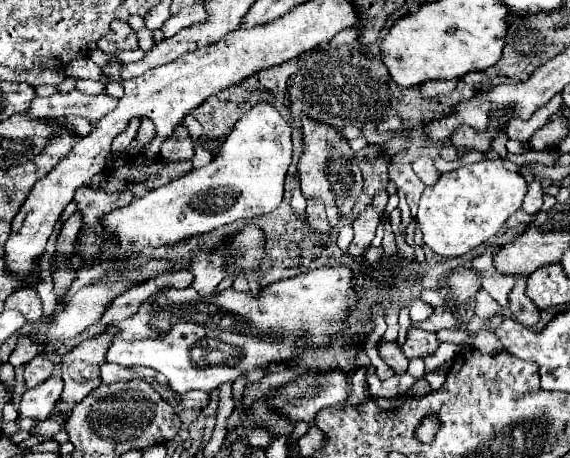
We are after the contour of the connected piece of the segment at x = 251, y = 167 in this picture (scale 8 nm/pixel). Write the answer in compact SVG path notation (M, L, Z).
M268 102L254 106L246 112L234 126L234 130L226 136L224 144L218 148L214 160L204 168L194 168L186 176L172 180L166 186L160 186L146 196L132 200L130 206L118 208L102 218L102 226L108 232L114 232L120 238L122 248L116 252L122 258L136 258L144 246L162 246L162 244L178 244L190 236L210 232L218 226L232 224L236 220L250 220L260 214L268 214L278 208L284 194L284 178L292 160L292 140L290 140L290 126L286 120L276 112L276 108Z

